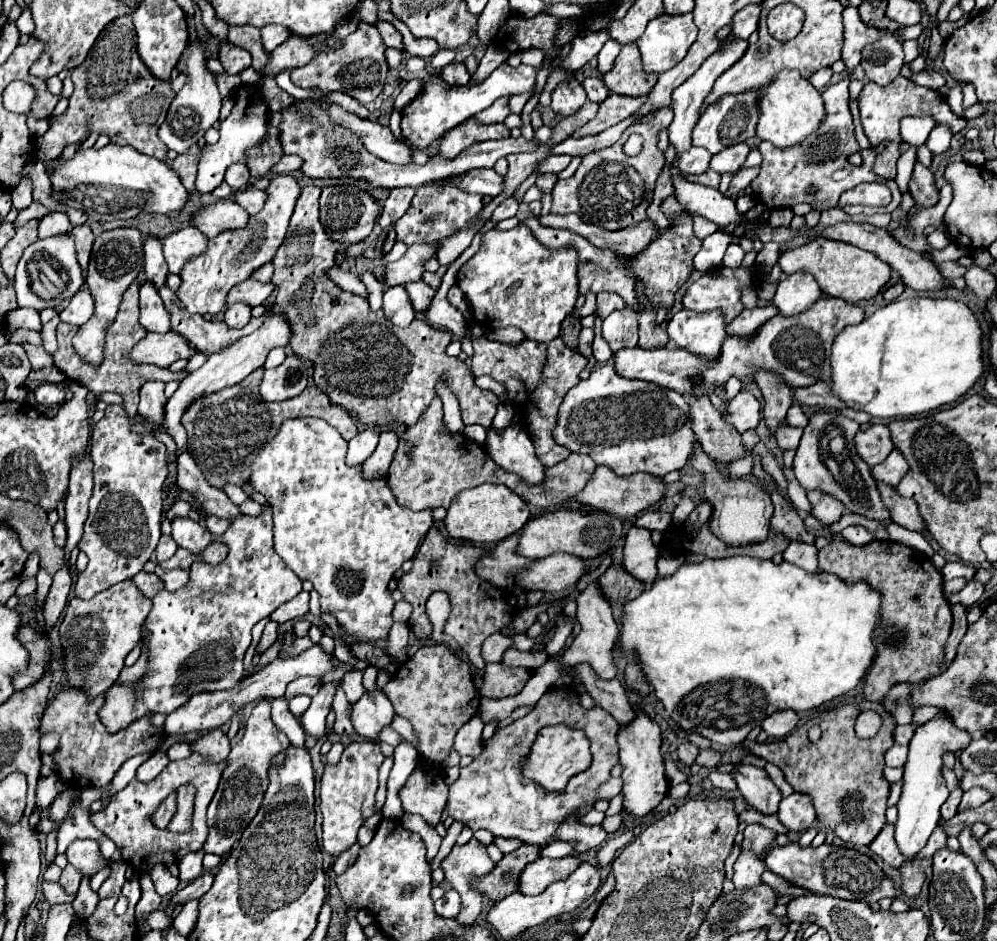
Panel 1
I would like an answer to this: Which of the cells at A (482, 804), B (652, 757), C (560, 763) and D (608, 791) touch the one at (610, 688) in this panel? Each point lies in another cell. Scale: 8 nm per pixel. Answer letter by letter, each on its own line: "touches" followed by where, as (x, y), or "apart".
A: touches (609, 714)
B: touches (630, 723)
C: apart
D: apart

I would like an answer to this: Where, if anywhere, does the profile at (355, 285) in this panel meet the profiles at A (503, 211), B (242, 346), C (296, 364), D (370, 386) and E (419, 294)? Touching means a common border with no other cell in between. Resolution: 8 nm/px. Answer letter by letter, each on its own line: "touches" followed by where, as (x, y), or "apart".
A: apart
B: apart
C: apart
D: touches (341, 287)
E: apart

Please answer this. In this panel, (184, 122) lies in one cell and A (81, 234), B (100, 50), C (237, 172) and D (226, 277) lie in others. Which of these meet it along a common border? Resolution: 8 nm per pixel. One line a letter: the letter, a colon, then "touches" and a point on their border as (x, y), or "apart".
A: apart
B: touches (163, 123)
C: apart
D: apart

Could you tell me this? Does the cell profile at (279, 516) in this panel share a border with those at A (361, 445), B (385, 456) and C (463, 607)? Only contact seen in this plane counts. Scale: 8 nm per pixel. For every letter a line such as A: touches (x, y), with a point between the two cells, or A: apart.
A: touches (345, 457)
B: touches (372, 476)
C: touches (421, 541)

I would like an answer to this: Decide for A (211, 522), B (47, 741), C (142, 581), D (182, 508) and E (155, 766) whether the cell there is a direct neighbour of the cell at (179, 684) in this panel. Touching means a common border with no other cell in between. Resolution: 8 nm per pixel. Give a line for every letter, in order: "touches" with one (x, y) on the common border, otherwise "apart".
A: touches (216, 534)
B: apart
C: touches (157, 593)
D: touches (180, 517)
E: apart

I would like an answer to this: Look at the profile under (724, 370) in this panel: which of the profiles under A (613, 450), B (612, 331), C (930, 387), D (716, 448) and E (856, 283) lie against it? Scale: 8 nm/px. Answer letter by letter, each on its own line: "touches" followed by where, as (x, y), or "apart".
A: touches (646, 381)
B: touches (625, 347)
C: touches (832, 344)
D: touches (698, 396)
E: touches (840, 298)

